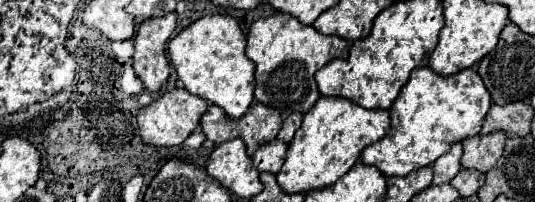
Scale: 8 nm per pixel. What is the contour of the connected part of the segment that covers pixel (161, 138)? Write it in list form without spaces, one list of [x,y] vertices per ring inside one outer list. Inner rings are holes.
[[[173,89],[153,101],[149,107],[143,107],[137,115],[141,141],[153,147],[177,147],[181,145],[197,127],[201,115],[207,111],[207,101],[187,93],[185,89]]]

